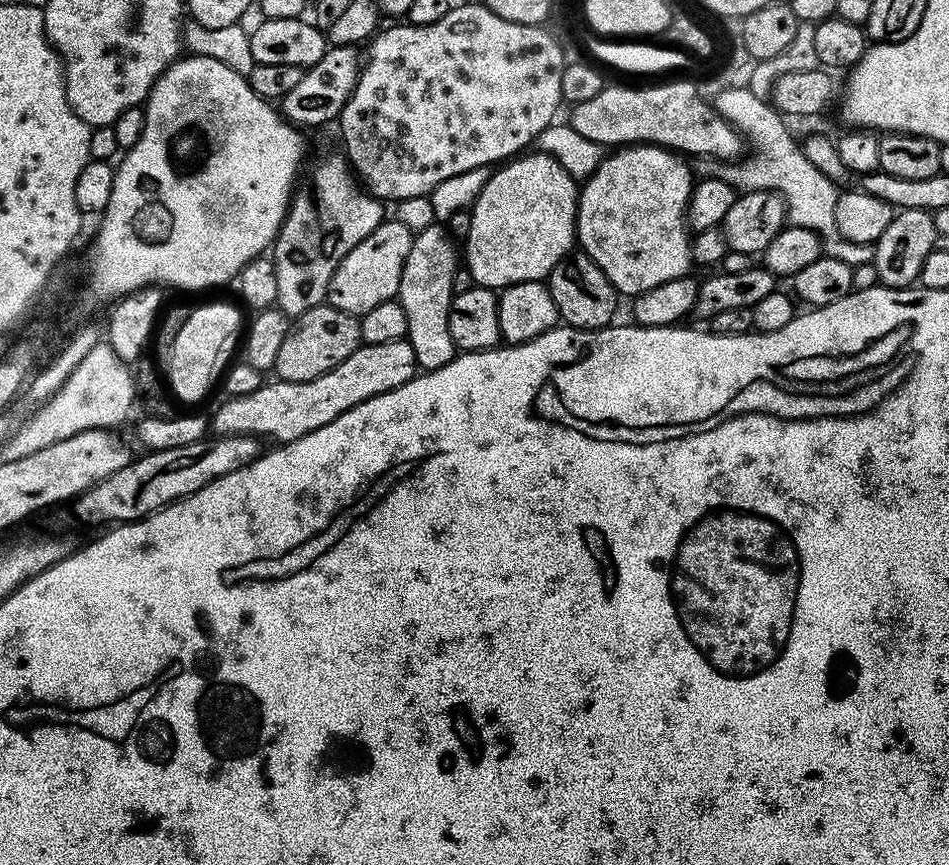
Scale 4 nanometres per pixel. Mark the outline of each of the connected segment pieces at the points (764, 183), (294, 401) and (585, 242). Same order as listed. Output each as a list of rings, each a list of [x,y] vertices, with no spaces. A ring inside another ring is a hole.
[[[725,87],[724,92],[714,97],[714,105],[743,136],[747,147],[753,156],[732,162],[722,172],[727,180],[737,190],[777,192],[784,197],[787,211],[793,225],[809,228],[811,232],[830,234],[836,232],[834,222],[834,206],[838,188],[830,178],[822,174],[818,167],[807,161],[803,147],[792,137],[788,129],[789,121],[771,103],[768,104],[751,87]]]
[[[407,338],[377,344],[361,343],[350,358],[310,382],[276,378],[273,384],[264,382],[245,396],[227,397],[225,404],[217,410],[216,417],[211,417],[210,428],[216,436],[269,436],[276,440],[272,442],[301,440],[306,434],[334,422],[354,406],[383,392],[393,392],[398,386],[410,382],[417,372],[414,346],[410,346]]]
[[[654,144],[621,147],[605,155],[603,162],[579,189],[576,202],[576,239],[579,247],[600,267],[602,274],[610,278],[621,297],[635,298],[671,279],[687,277],[694,268],[692,240],[686,219],[694,179],[686,161],[683,155]]]

